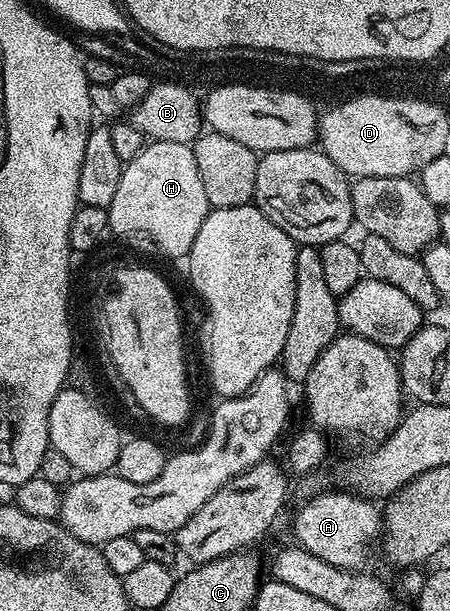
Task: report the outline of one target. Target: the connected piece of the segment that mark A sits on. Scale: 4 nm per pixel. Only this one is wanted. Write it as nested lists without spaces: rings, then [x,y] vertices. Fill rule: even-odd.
[[[331,490],[328,494],[320,492],[306,499],[307,503],[295,514],[294,541],[313,552],[313,556],[321,556],[325,564],[363,572],[368,569],[371,545],[374,542],[376,545],[384,533],[385,514],[380,507],[379,510],[375,507],[372,499],[339,490]]]

